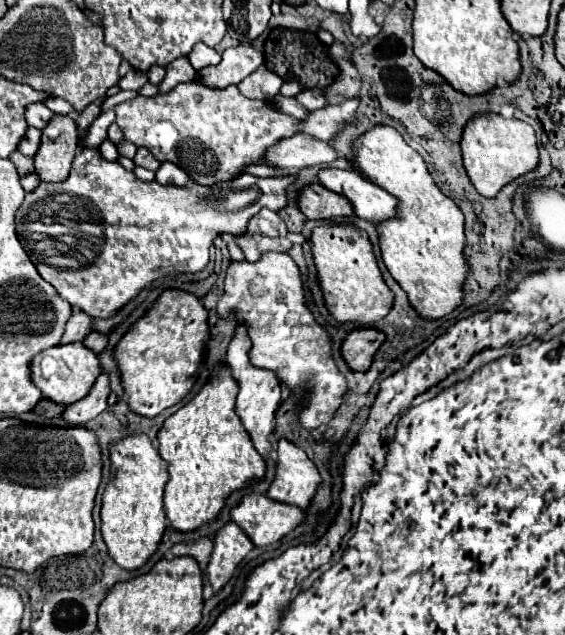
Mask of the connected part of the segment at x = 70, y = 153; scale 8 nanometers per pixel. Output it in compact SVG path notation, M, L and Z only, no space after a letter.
M53 114L41 134L41 146L35 154L35 172L45 182L61 182L69 176L73 156L77 154L77 124L71 116Z

